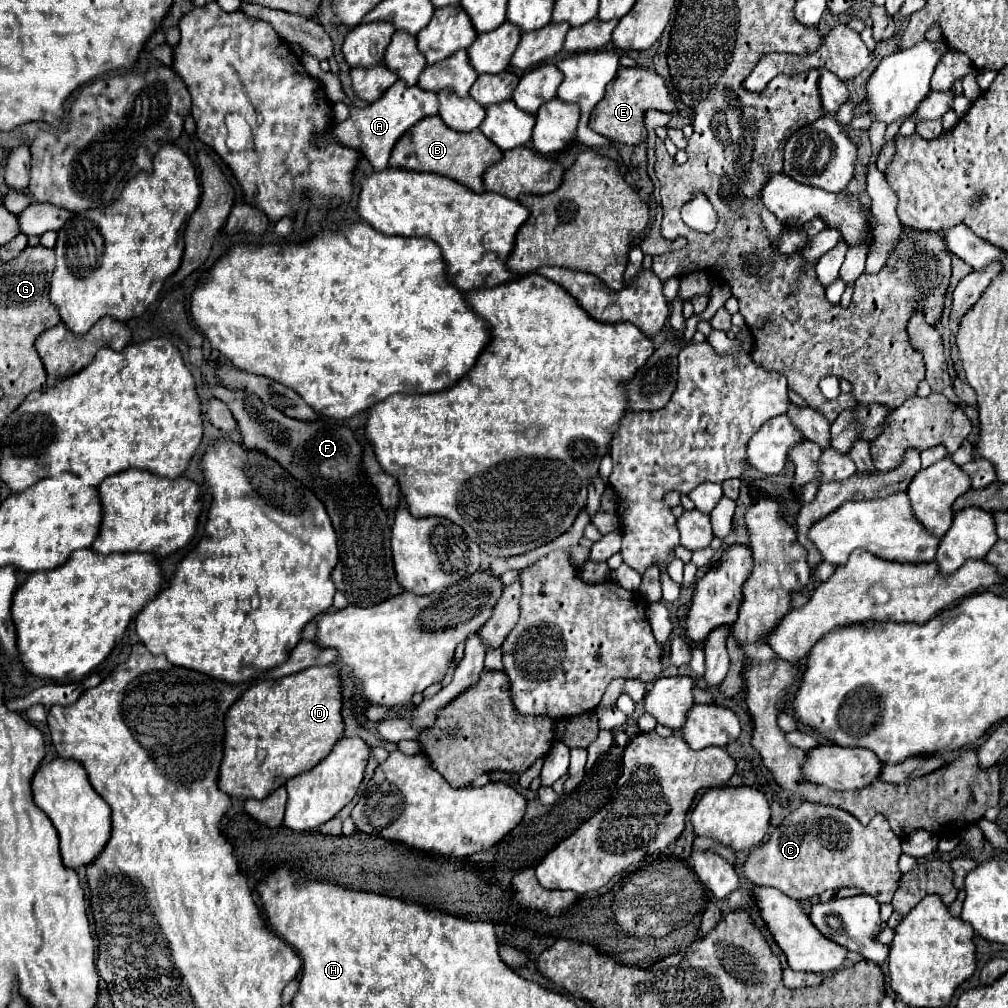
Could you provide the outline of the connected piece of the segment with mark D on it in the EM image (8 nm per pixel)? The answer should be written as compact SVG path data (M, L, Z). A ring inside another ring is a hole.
M334 664L330 666L314 666L310 670L302 670L298 674L284 676L280 680L260 680L252 684L226 712L224 720L224 756L218 770L218 788L226 792L230 798L266 798L272 790L282 786L288 778L298 776L310 770L314 764L324 758L334 740L342 736L342 694L340 680Z

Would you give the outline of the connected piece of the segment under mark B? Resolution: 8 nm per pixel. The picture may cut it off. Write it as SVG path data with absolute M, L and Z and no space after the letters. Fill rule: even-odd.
M438 116L422 118L418 124L414 124L394 146L390 156L390 166L406 168L406 170L418 170L418 172L434 172L446 178L452 178L472 192L484 192L482 174L488 166L498 162L502 158L502 150L494 146L480 130L474 130L470 134L456 134L450 130Z

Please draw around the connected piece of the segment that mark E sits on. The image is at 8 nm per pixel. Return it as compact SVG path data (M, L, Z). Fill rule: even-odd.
M620 68L616 78L608 84L606 96L598 106L592 110L590 116L590 128L614 142L622 144L638 144L646 140L646 128L644 128L644 112L646 110L660 110L660 112L676 112L674 98L666 88L666 82L660 74L648 72L646 68Z

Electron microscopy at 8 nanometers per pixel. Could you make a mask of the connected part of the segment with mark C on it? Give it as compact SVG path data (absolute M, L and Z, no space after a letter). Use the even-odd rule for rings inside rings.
M802 802L792 814L782 820L780 826L774 828L774 832L762 846L756 846L750 852L744 864L744 876L754 886L770 886L796 900L806 900L832 888L860 888L864 890L864 894L874 896L882 904L892 902L898 878L902 876L898 870L900 854L900 838L890 830L888 820L882 814L874 816L872 822L864 828L852 814L836 806L824 806L820 802Z

